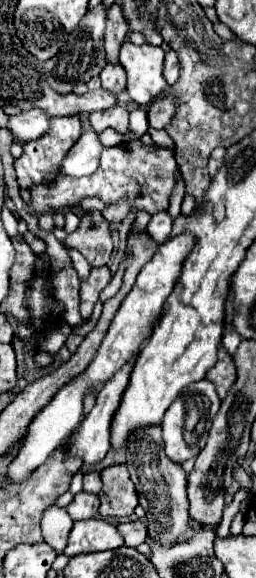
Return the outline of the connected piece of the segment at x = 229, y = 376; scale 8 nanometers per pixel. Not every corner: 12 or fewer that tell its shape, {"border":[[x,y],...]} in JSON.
{"border":[[219,348],[217,364],[207,372],[219,398],[237,378],[237,368],[227,350]]}

